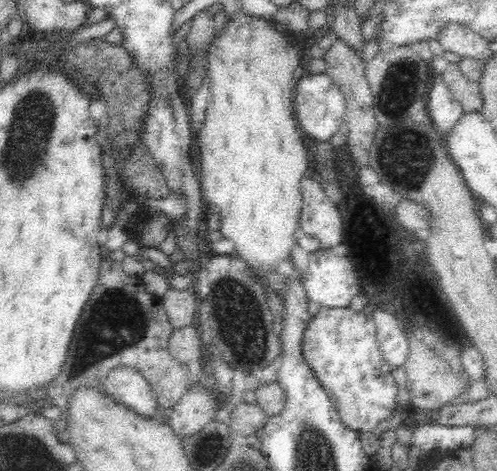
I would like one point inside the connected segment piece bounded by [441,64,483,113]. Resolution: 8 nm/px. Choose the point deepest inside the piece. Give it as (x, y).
(467, 92)

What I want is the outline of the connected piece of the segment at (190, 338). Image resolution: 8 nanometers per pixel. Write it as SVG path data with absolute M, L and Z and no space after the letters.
M195 326L174 329L169 339L168 350L173 359L188 366L192 361L202 356L203 344Z

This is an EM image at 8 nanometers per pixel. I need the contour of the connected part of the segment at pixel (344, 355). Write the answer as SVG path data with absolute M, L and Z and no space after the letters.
M348 307L327 308L321 310L311 318L308 328L304 332L302 352L305 361L316 375L318 382L324 388L326 395L332 400L336 413L343 425L350 430L376 432L382 420L389 419L396 405L397 384L392 377L393 368L384 360L376 339L375 322L370 315L354 312Z

